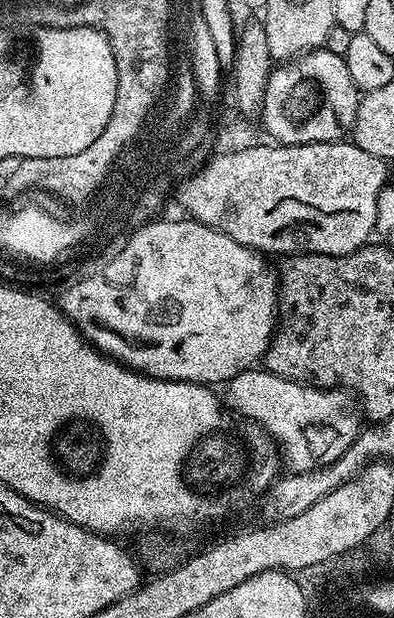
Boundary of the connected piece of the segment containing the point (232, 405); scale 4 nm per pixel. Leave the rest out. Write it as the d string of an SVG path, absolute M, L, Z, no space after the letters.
M252 369L230 379L225 390L226 406L236 416L259 424L275 440L286 466L288 463L290 470L295 473L312 471L315 467L324 467L337 461L337 457L341 457L341 453L349 449L349 445L359 436L361 430L360 408L355 405L350 407L350 403L353 403L352 396L342 389L320 389L305 383L295 383L266 369Z

